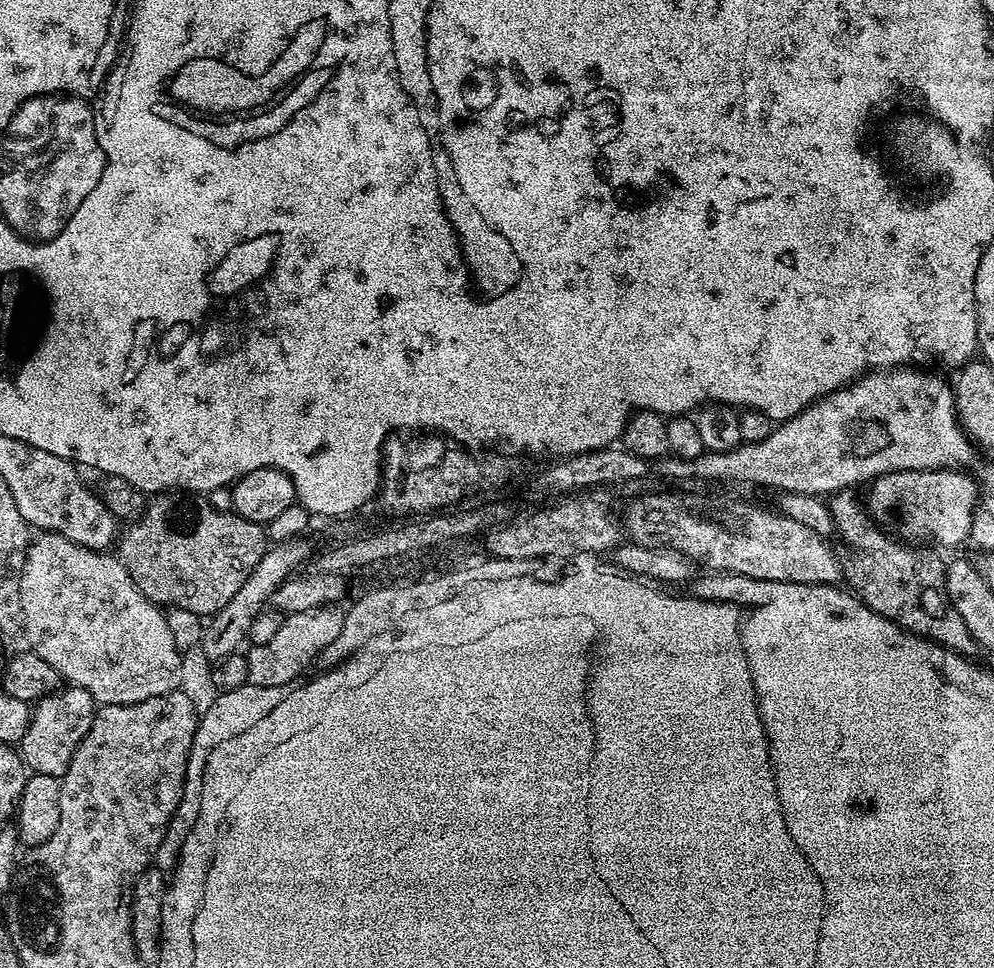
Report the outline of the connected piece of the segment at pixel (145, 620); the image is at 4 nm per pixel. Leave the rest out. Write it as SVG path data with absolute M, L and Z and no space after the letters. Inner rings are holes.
M40 532L39 535L29 543L28 554L22 578L20 579L20 597L22 598L22 628L28 631L28 640L31 651L37 652L69 685L86 690L96 700L97 705L105 704L137 704L146 698L154 698L158 694L166 694L173 691L180 683L180 663L182 652L176 648L174 635L167 624L167 615L151 600L147 600L138 590L138 586L132 580L132 576L125 568L124 563L115 555L104 550L87 548L84 544L76 544L70 538L66 538L57 532Z

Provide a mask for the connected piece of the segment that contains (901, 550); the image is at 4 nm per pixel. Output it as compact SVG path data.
M841 490L830 500L835 531L846 543L853 546L845 556L842 556L842 576L846 584L848 580L847 587L854 590L855 595L863 600L868 608L874 609L888 620L893 620L898 627L907 628L915 636L925 636L927 640L933 640L936 644L951 649L956 644L974 644L970 630L967 629L958 610L950 606L945 589L940 586L932 588L932 568L940 564L940 556L935 552L937 549L932 546L913 546L885 534L870 519L861 497L859 500L854 493L852 490Z

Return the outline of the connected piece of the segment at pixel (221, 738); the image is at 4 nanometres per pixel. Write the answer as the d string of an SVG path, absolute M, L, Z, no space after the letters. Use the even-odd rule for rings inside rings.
M244 682L242 686L221 691L210 709L199 717L197 721L194 742L192 743L190 758L187 762L187 778L184 780L183 796L176 808L175 823L191 827L195 817L188 812L189 806L198 808L203 801L203 787L206 784L206 774L212 766L212 756L219 748L224 748L228 740L241 740L247 732L258 730L258 725L268 721L271 711L278 700L286 698L291 691L291 685L280 687L254 687Z

